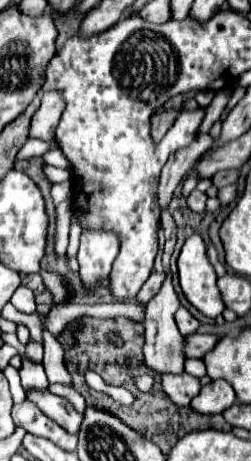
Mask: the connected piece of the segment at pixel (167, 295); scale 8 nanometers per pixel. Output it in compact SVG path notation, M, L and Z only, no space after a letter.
M167 273L167 279L163 283L163 289L159 291L159 295L149 301L147 305L147 315L145 315L145 363L149 369L157 371L157 373L181 373L183 365L185 365L185 337L179 333L177 325L175 325L175 311L179 309L179 297L171 285L171 273Z

